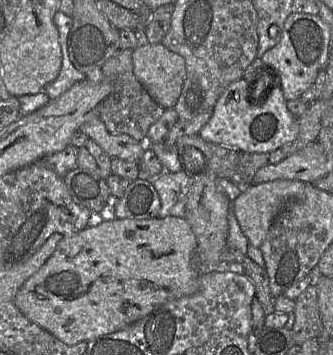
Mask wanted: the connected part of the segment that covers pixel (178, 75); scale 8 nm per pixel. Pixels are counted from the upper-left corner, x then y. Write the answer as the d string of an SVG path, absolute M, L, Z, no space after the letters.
M141 42L132 52L133 72L151 98L164 109L174 107L186 78L186 64L182 56L161 43Z

